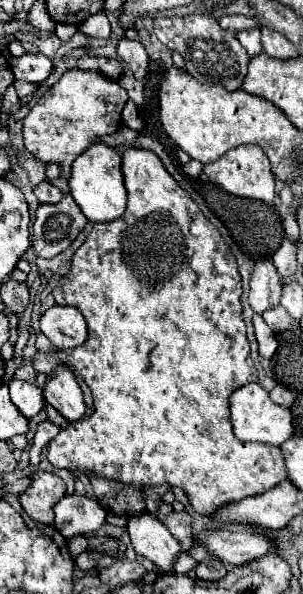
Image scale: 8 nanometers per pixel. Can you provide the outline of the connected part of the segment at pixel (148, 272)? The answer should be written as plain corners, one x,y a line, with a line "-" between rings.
128,148
122,154
122,172
124,172
124,183
128,196
126,212
110,224
94,224
86,242
72,256
70,272
66,276
62,276
58,286
52,290
56,304
74,306
82,312
82,316
88,322
88,340
74,350
38,352
32,360
34,370
42,372
42,374
50,374
58,366
66,366
66,368
78,372
84,378
84,382
88,384
88,388
92,390
94,408
96,408
90,418
76,422
76,424
70,424
66,430
60,430
60,434
47,445
47,458
50,460
50,464
56,466
56,468
88,472
96,500
110,514
134,516
134,514
146,512
144,502
142,502
144,486
148,486
148,484
168,484
168,486
182,488
186,492
192,508
198,514
210,516
214,510
218,510
224,504
238,502
246,496
264,494
264,492
272,490
276,484
280,484
282,480
286,480
286,468
284,468
284,458
282,458
280,448
268,446
268,444
240,442
238,438
234,438
232,426
230,426
230,420
228,420
228,398
230,398
230,394
234,390
250,384
250,382
256,382
256,376
258,376
256,366
250,358
250,346
248,346
248,340
246,340
246,326
244,326
244,320
242,320
242,304
240,304
242,276
238,272
238,264
236,264
234,256
230,254
224,238
210,224
210,220
202,214
198,204
192,200
192,196
184,188
180,188
178,182
168,174
162,160
154,152
142,150
142,148

